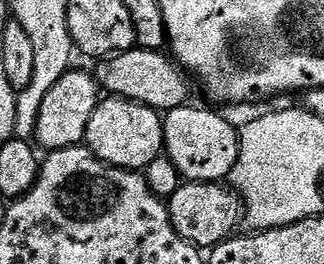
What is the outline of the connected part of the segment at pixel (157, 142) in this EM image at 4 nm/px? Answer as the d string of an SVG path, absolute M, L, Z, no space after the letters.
M108 96L94 108L84 142L92 155L107 166L142 172L150 160L161 157L164 149L164 120L157 111L140 102Z

